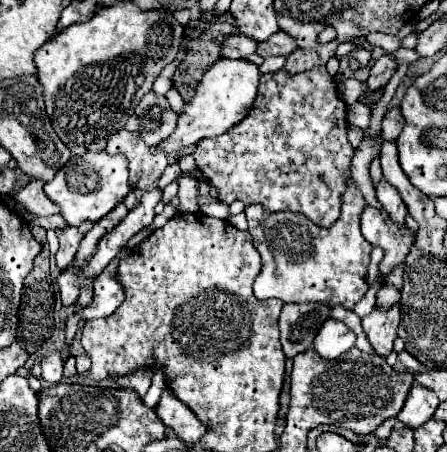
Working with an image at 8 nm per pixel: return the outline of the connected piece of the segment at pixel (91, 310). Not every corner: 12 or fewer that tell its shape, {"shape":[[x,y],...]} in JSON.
{"shape":[[123,248],[94,280],[93,300],[66,321],[66,353],[78,322],[112,315],[124,301],[115,273]]}

